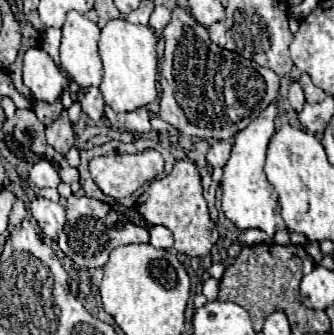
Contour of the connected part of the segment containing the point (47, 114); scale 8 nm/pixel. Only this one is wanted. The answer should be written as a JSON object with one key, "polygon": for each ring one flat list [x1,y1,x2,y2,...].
{"polygon":[[57,99,55,103,51,104,40,101,40,112,36,112,36,115,45,125,51,125,61,115,61,111,63,111,61,99]]}

